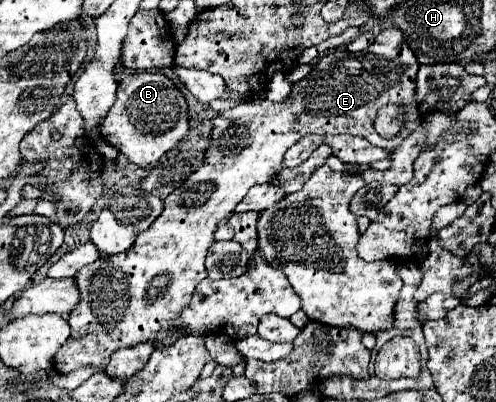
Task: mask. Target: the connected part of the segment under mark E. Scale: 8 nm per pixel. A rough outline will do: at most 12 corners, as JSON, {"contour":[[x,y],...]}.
{"contour":[[393,28],[321,58],[287,102],[213,118],[211,146],[129,250],[77,272],[57,372],[179,336],[217,224],[307,134],[415,108]]}

